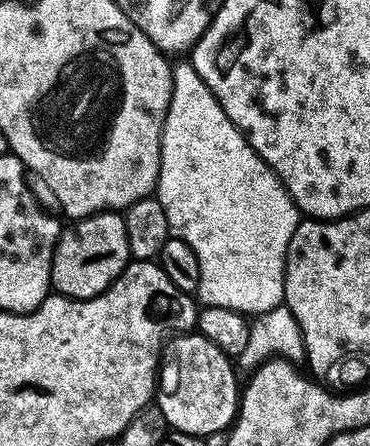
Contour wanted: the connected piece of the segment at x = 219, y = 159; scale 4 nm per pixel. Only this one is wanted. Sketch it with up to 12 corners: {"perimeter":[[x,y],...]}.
{"perimeter":[[175,64],[156,198],[203,306],[284,301],[300,210]]}

